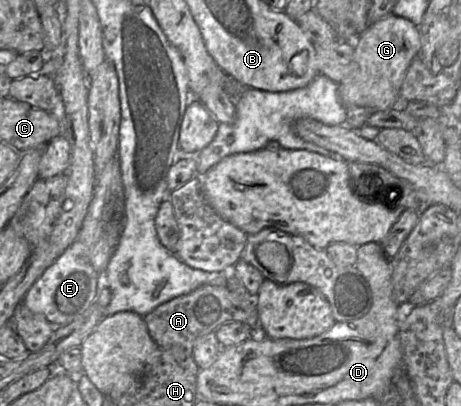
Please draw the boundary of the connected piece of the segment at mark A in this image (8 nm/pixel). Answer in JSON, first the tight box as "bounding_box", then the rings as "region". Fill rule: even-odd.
{"bounding_box":[144,285,261,354],"region":[[[202,285],[188,294],[175,297],[145,315],[144,320],[151,338],[161,350],[179,345],[190,354],[198,337],[215,332],[226,323],[240,321],[254,328],[255,333],[261,332],[255,297],[249,293],[232,292],[220,285]]]}

